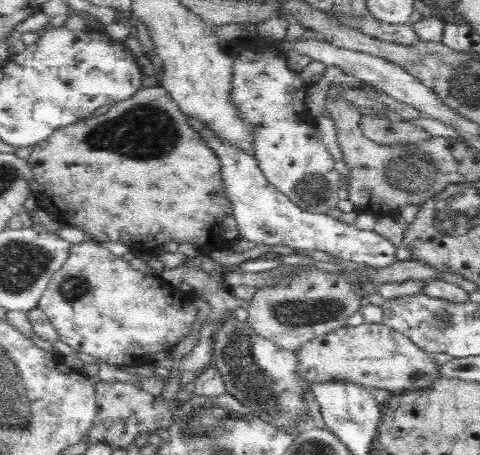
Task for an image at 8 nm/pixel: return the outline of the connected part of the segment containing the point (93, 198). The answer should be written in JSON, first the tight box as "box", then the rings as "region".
{"box":[27,86,233,256],"region":[[[154,86],[147,87],[144,89],[138,90],[135,92],[130,98],[126,100],[121,100],[120,102],[114,103],[108,112],[99,116],[90,116],[82,119],[74,124],[69,124],[68,126],[57,128],[46,140],[42,140],[41,143],[35,144],[33,149],[27,158],[29,162],[31,171],[34,173],[33,180],[36,180],[40,186],[42,186],[41,191],[38,191],[33,197],[39,202],[40,208],[45,209],[48,213],[52,214],[55,218],[57,218],[62,224],[67,224],[70,227],[76,227],[77,229],[81,229],[86,233],[90,234],[90,237],[94,241],[98,243],[102,242],[120,242],[123,245],[127,245],[130,249],[133,249],[140,256],[144,256],[146,254],[151,254],[155,250],[159,249],[163,245],[167,245],[169,242],[177,242],[180,245],[188,244],[196,247],[196,249],[200,249],[200,251],[204,252],[204,255],[210,255],[212,252],[216,250],[224,250],[232,248],[233,246],[229,243],[228,240],[225,240],[224,237],[224,220],[230,216],[233,212],[232,203],[228,200],[228,195],[226,195],[226,185],[224,185],[224,179],[222,179],[222,175],[220,174],[220,159],[218,159],[218,155],[214,153],[214,149],[210,148],[210,145],[206,143],[204,137],[202,137],[202,133],[196,131],[190,123],[188,123],[187,115],[185,115],[181,108],[174,102],[174,99],[170,96],[170,93],[162,86]]]}

